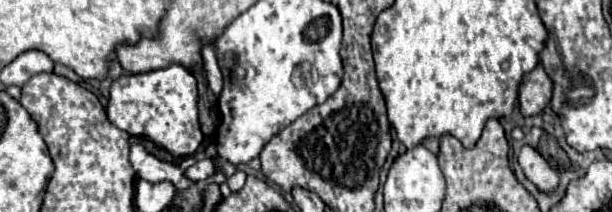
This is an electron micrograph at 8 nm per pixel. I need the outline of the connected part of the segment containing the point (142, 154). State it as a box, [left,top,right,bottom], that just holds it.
[130,138,194,194]

